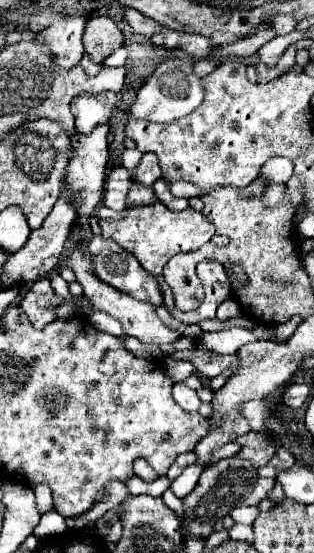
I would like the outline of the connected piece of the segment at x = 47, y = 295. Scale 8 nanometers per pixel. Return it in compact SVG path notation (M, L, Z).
M40 278L32 284L32 288L22 298L24 312L28 314L34 328L42 330L46 324L58 320L56 308L62 304L62 298L52 290L48 278Z

